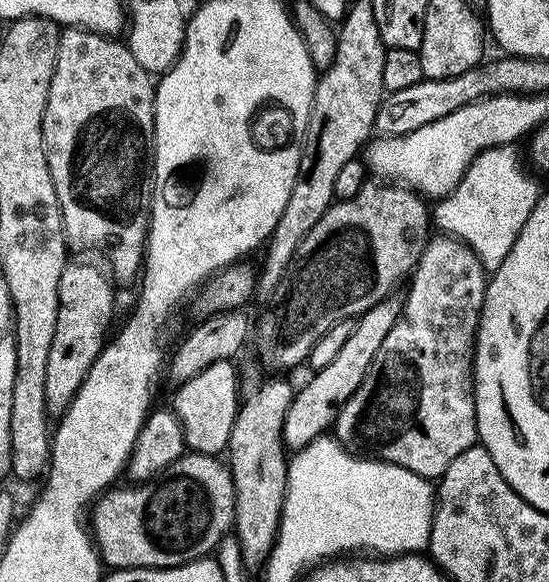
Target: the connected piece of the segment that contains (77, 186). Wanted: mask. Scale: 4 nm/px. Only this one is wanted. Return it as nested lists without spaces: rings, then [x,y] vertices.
[[[63,28],[58,35],[56,51],[56,71],[52,71],[52,83],[48,87],[48,103],[44,107],[42,120],[42,142],[46,148],[48,171],[52,175],[52,183],[56,187],[56,199],[62,208],[62,226],[66,232],[66,243],[71,250],[99,249],[110,260],[109,272],[115,282],[130,281],[139,276],[144,268],[146,255],[146,232],[150,229],[151,186],[148,184],[148,162],[152,157],[152,149],[148,142],[154,135],[154,91],[156,85],[151,74],[146,73],[133,58],[132,51],[126,43],[113,36],[102,36],[84,28]]]

